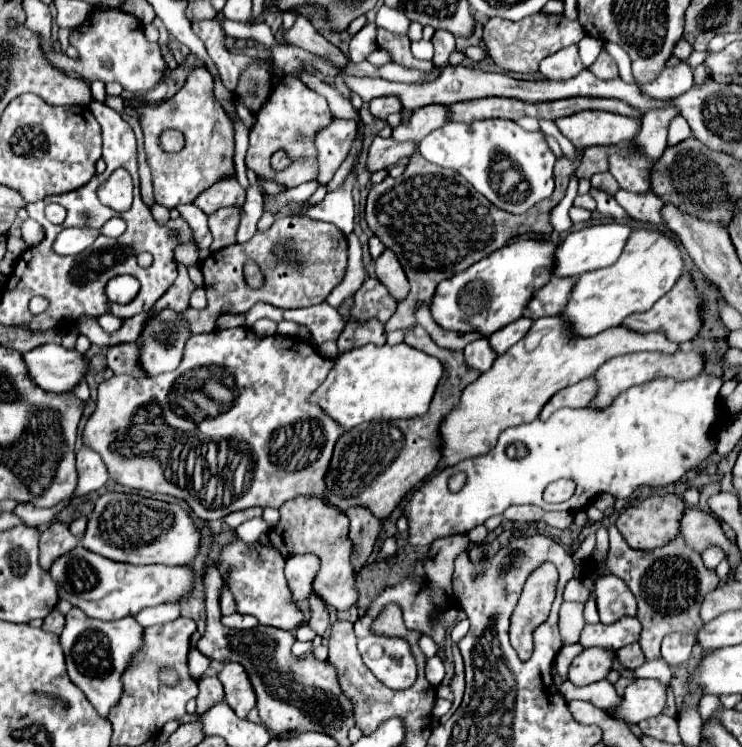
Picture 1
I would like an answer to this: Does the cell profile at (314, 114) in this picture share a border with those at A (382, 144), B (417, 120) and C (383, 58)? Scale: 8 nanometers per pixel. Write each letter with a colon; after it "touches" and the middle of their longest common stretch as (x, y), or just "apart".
A: apart
B: apart
C: apart

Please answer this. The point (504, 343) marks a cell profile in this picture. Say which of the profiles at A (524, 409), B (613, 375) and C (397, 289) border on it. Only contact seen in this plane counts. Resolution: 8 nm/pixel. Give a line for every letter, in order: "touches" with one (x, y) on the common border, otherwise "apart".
A: touches (510, 347)
B: apart
C: apart

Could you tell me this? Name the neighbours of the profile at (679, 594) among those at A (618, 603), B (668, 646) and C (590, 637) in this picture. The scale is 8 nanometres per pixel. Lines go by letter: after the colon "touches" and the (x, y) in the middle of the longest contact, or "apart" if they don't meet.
A: touches (628, 588)
B: touches (669, 634)
C: touches (641, 627)

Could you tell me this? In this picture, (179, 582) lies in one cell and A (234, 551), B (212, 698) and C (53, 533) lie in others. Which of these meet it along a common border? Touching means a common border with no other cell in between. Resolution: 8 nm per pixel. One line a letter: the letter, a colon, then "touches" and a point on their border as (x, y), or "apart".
A: apart
B: apart
C: touches (63, 554)

